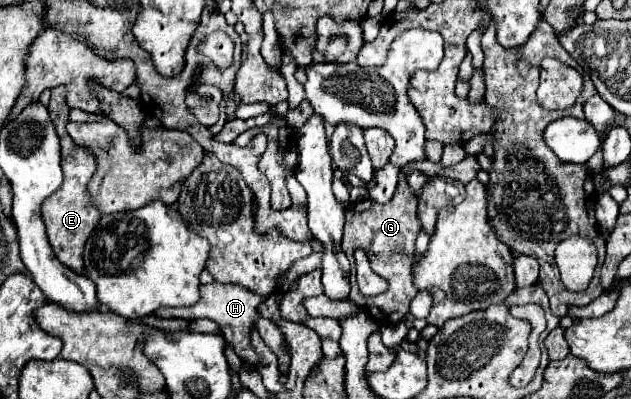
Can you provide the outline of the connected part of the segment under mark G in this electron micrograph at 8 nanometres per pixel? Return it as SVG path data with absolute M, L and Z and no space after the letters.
M404 175L400 177L398 189L388 203L378 205L372 199L366 199L366 201L348 205L344 237L342 237L342 251L352 261L354 249L362 247L370 259L372 271L390 283L386 293L376 295L376 297L366 297L358 291L354 273L350 273L350 285L352 285L350 301L354 301L356 305L360 305L364 309L378 309L378 311L372 311L372 313L376 313L372 317L378 325L400 323L400 321L404 321L402 317L406 317L410 313L410 301L418 293L418 289L412 283L412 257L414 257L414 241L416 241L418 233L420 233L420 221L416 217L416 197L412 195Z

